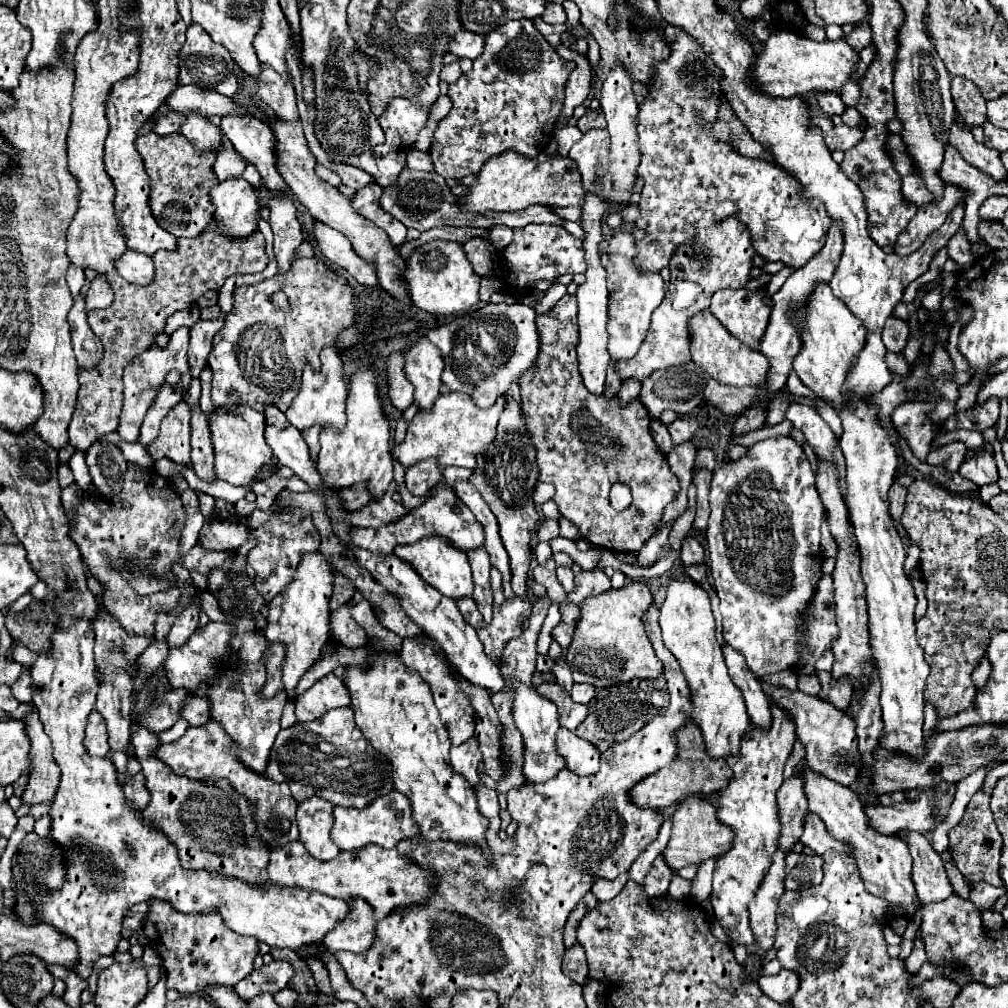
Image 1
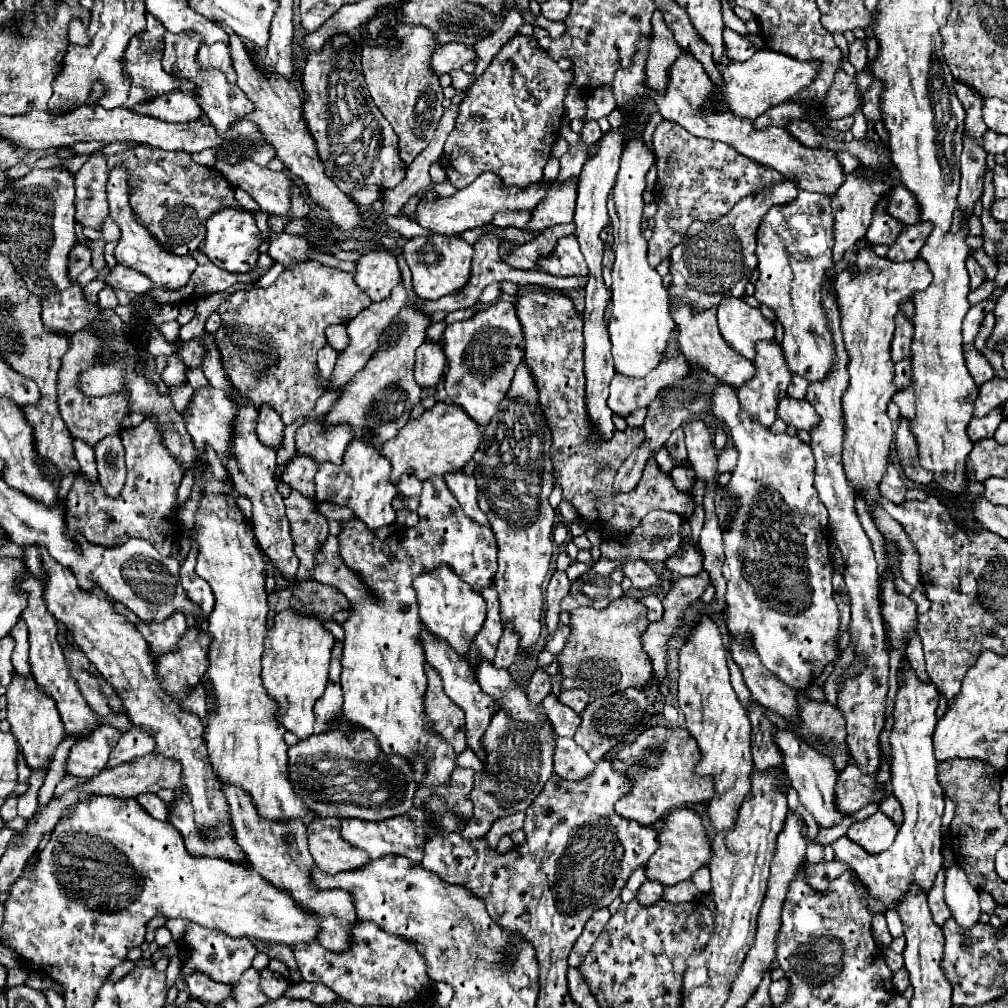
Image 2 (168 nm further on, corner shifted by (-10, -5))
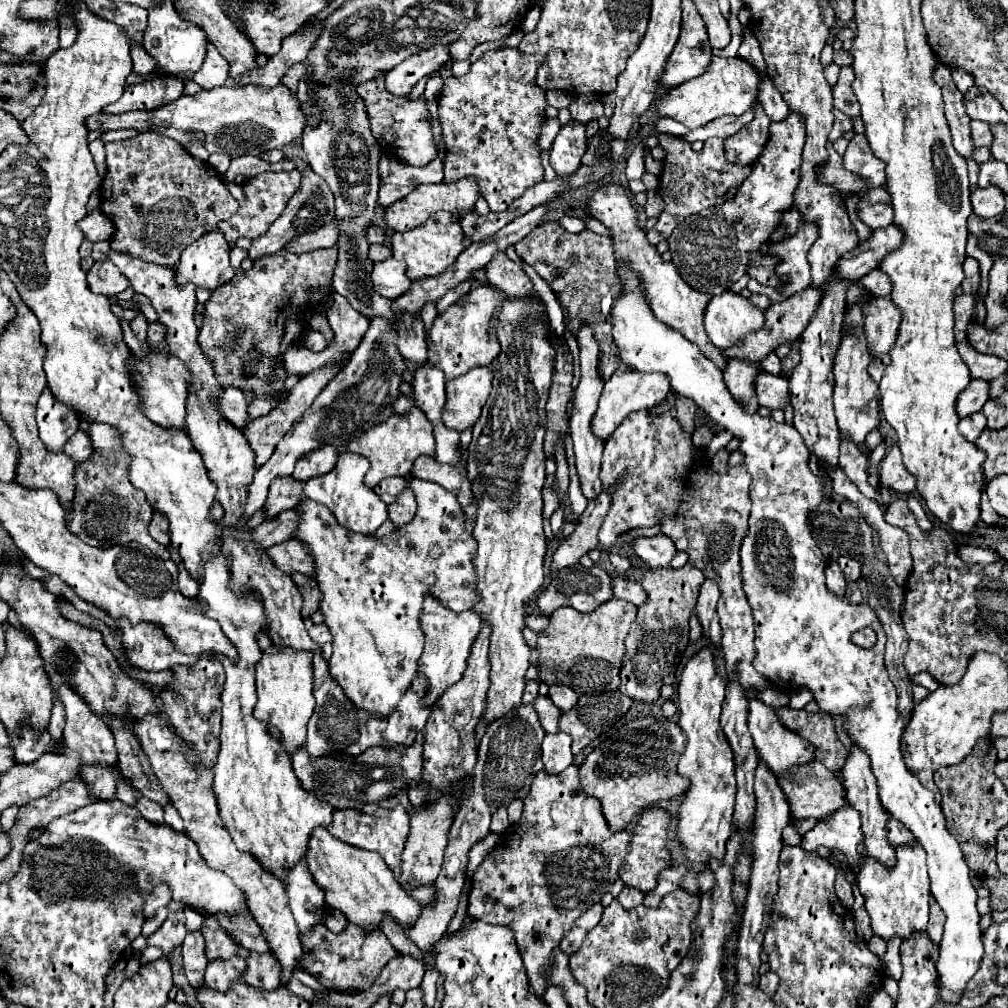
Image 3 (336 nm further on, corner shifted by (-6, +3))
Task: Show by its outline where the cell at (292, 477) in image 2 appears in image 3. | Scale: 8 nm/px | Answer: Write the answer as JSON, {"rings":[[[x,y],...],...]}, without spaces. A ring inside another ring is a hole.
{"rings":[[[277,476],[269,488],[269,496],[265,502],[267,518],[275,518],[279,512],[293,508],[303,498],[303,484],[299,480],[291,480],[291,476]]]}

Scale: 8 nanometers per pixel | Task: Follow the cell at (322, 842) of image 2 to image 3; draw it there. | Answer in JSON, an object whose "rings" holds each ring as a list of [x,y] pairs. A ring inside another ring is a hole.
{"rings":[[[315,828],[307,848],[307,864],[315,882],[327,890],[327,904],[341,910],[349,922],[373,930],[379,928],[379,922],[389,914],[399,924],[413,926],[421,914],[421,906],[415,904],[411,896],[395,880],[391,868],[383,864],[383,858],[377,852],[367,852],[363,848],[351,848],[343,840],[335,840],[327,828]]]}

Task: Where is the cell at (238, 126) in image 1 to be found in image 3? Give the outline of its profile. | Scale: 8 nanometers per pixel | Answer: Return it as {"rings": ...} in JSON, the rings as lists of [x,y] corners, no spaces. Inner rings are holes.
{"rings":[[[163,2],[159,8],[149,10],[149,24],[145,28],[143,44],[147,52],[151,52],[151,56],[157,58],[159,70],[173,74],[183,82],[193,80],[193,74],[201,68],[207,56],[207,36],[203,28],[191,24],[189,20],[183,20],[181,14],[175,10],[173,2]]]}

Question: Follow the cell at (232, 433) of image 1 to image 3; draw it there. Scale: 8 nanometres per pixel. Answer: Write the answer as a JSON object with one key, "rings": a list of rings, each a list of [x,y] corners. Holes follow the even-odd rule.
{"rings":[[[151,348],[151,354],[145,360],[141,360],[141,358],[133,360],[133,380],[139,386],[141,408],[149,420],[153,420],[155,424],[159,424],[167,430],[171,430],[171,428],[181,430],[185,426],[191,374],[187,372],[187,366],[179,358],[167,354],[165,350]]]}

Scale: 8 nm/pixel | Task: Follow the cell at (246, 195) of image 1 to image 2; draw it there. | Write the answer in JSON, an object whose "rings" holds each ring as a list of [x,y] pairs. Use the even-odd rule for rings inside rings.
{"rings":[[[225,208],[223,212],[217,212],[215,216],[211,216],[211,220],[207,220],[207,236],[199,250],[221,270],[243,274],[255,268],[259,258],[259,246],[259,228],[255,226],[251,212],[235,212],[235,208]]]}

